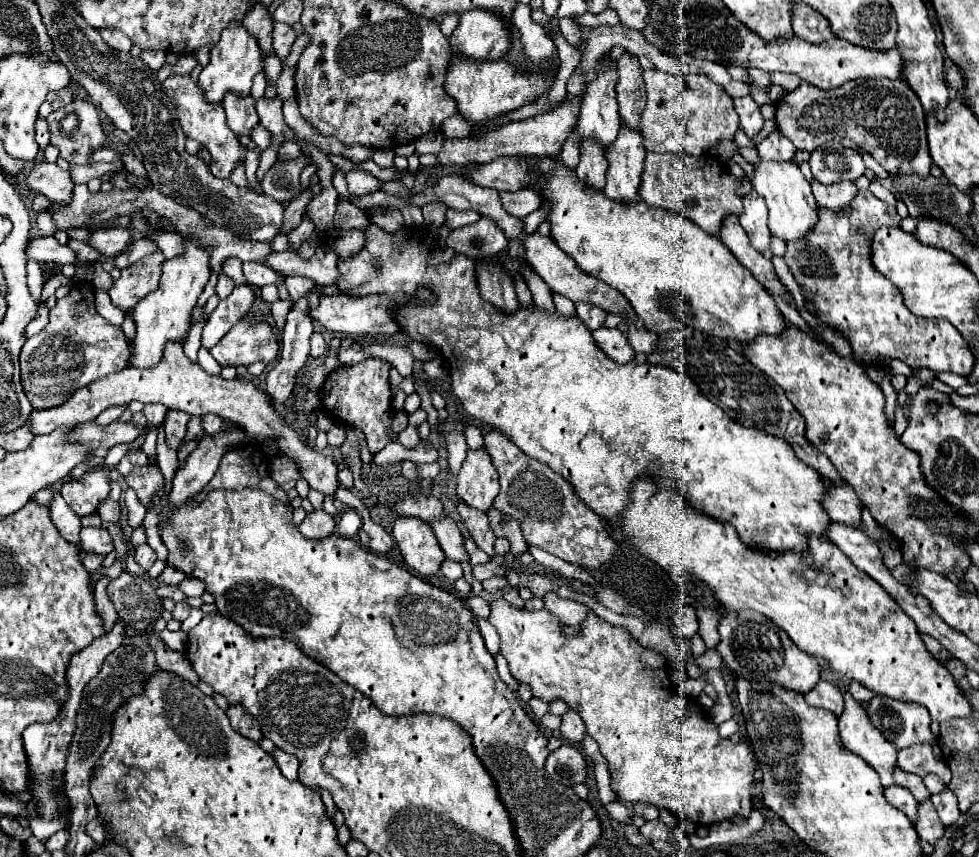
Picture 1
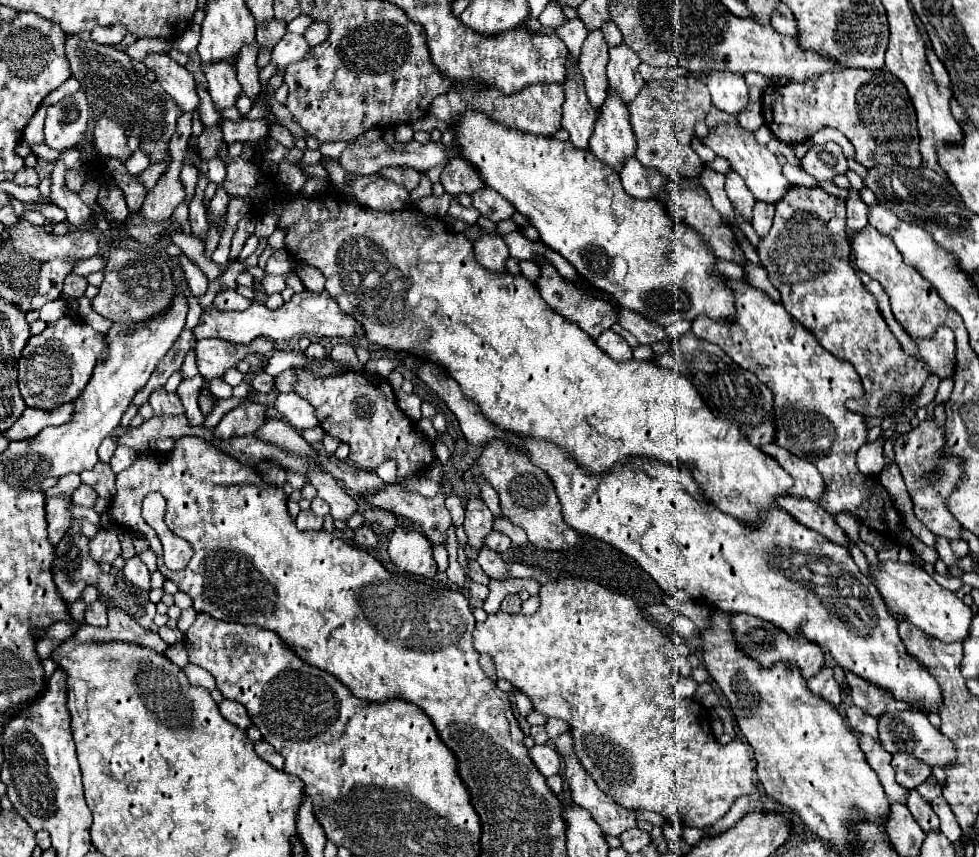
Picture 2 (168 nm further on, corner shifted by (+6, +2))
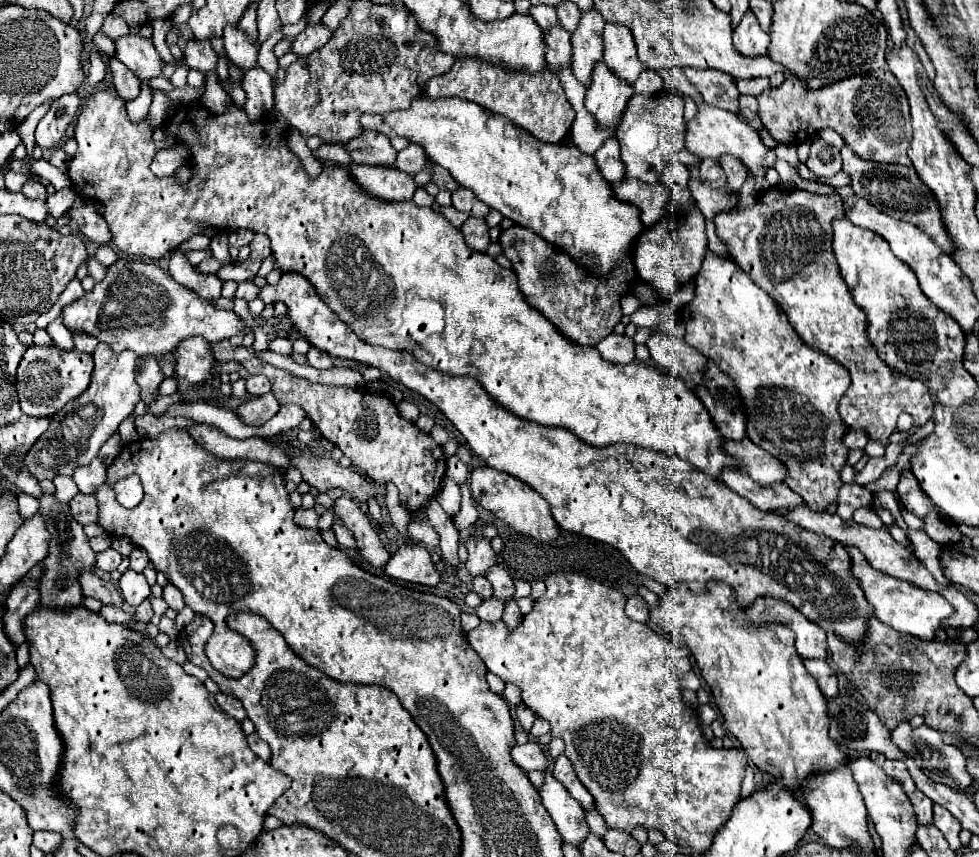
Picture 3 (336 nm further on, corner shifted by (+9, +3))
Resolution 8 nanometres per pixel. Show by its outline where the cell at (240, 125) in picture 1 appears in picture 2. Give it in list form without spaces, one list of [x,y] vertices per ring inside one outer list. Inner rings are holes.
[[[206,63],[202,65],[204,77],[208,81],[208,93],[212,95],[214,107],[234,107],[238,93],[242,91],[238,79],[236,79],[236,69],[230,63]]]

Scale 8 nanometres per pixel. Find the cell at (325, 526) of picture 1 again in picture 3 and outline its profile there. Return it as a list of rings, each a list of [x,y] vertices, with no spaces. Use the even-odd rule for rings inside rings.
[[[299,508],[295,512],[295,524],[297,526],[303,526],[303,528],[313,528],[313,530],[319,530],[317,528],[317,522],[319,522],[319,510],[317,508]]]

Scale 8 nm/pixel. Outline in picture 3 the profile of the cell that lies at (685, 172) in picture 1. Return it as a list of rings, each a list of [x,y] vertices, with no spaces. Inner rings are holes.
[[[611,136],[609,140],[605,140],[605,144],[593,154],[593,158],[597,160],[597,166],[601,170],[601,174],[611,182],[617,184],[621,180],[625,180],[625,166],[623,160],[619,156],[619,142],[615,136]]]

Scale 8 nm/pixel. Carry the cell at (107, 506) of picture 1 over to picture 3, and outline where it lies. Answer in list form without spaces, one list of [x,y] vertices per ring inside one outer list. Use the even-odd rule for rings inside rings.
[[[57,476],[57,478],[53,480],[53,484],[55,484],[55,488],[57,488],[55,498],[57,498],[59,502],[71,502],[71,500],[75,498],[75,494],[79,492],[79,490],[77,490],[77,484],[75,484],[73,478],[69,478],[69,476]]]

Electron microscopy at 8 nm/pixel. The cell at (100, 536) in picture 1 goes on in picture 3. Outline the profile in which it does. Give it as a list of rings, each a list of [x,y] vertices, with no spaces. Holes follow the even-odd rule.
[[[107,548],[107,550],[97,554],[97,568],[105,570],[105,572],[115,570],[119,566],[119,562],[121,562],[121,554],[117,550],[113,550],[113,548]]]

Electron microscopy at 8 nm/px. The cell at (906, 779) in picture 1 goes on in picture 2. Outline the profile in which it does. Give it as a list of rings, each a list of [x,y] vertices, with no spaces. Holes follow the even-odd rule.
[[[910,791],[908,793],[908,809],[910,809],[912,817],[916,819],[916,823],[924,829],[924,833],[938,831],[940,829],[940,823],[936,819],[930,803],[926,803],[916,791]]]

